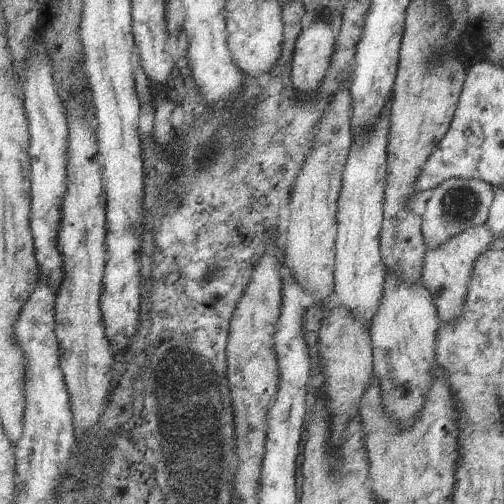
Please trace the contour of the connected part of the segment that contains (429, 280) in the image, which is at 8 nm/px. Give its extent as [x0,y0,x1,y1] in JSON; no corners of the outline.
[422,225,494,322]

